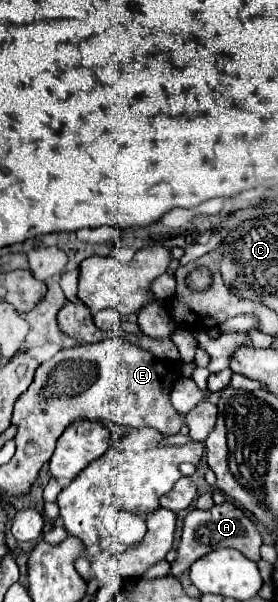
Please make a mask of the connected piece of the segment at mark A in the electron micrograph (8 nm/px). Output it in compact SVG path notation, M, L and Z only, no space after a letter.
M223 502L217 504L209 510L191 510L185 520L183 520L183 536L177 548L177 560L171 564L171 576L179 576L183 570L187 570L195 560L201 556L209 554L211 550L219 548L235 548L249 556L249 560L257 562L259 548L261 548L261 536L255 528L255 524L233 504L233 502Z

